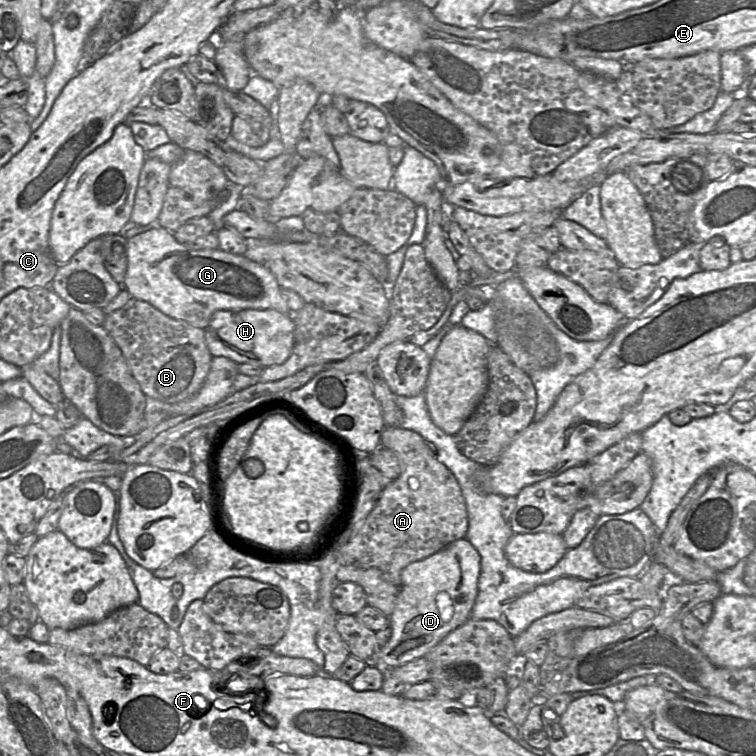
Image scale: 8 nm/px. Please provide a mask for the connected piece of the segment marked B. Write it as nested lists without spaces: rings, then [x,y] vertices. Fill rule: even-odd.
[[[131,296],[123,307],[105,316],[102,327],[121,350],[146,397],[175,404],[192,398],[199,392],[212,359],[204,329],[171,318],[151,304]]]

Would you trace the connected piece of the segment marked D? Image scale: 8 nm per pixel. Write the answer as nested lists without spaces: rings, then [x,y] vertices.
[[[466,538],[458,539],[431,556],[410,563],[401,574],[401,588],[394,611],[389,616],[391,638],[381,649],[381,666],[392,669],[425,655],[449,633],[463,625],[469,618],[478,595],[481,573],[481,556]]]

